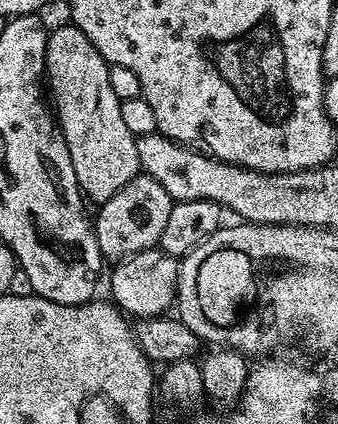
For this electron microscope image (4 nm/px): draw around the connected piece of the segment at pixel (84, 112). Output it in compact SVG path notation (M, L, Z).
M74 24L60 26L48 35L44 68L46 71L46 86L52 89L52 98L56 101L54 117L59 125L60 134L64 138L66 148L70 152L70 164L74 164L74 176L80 185L80 193L89 203L99 204L110 200L118 188L126 188L130 180L141 173L136 147L137 135L126 128L122 121L120 98L114 96L114 88L110 88L110 63L90 44L90 40Z

